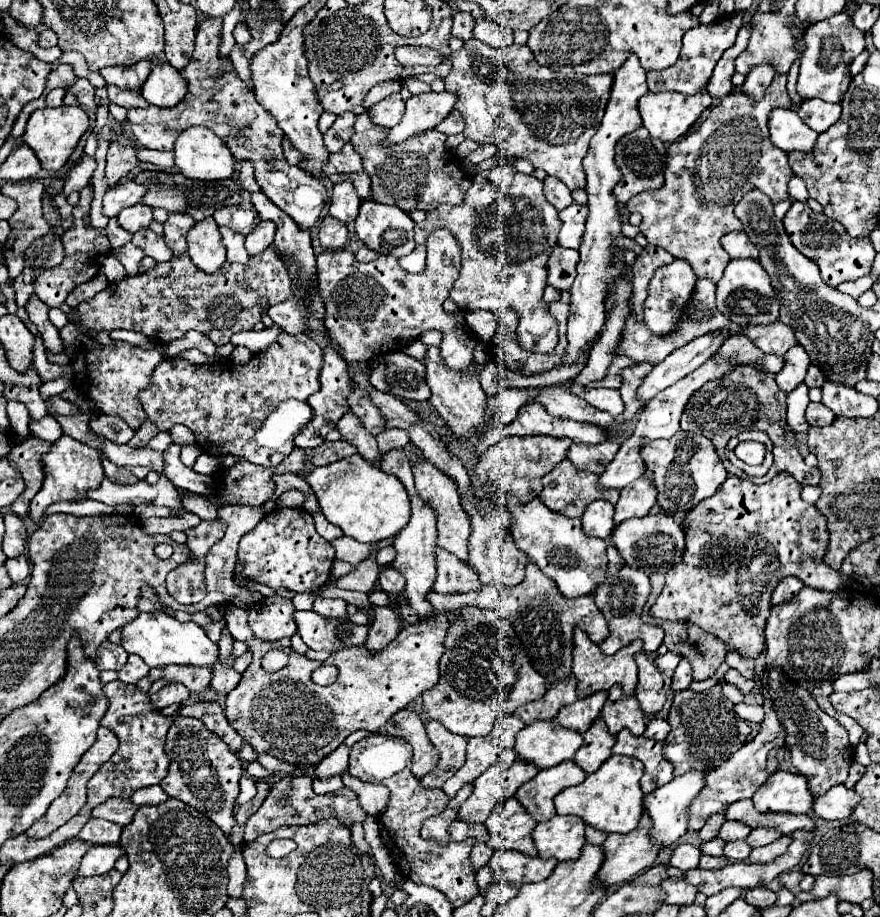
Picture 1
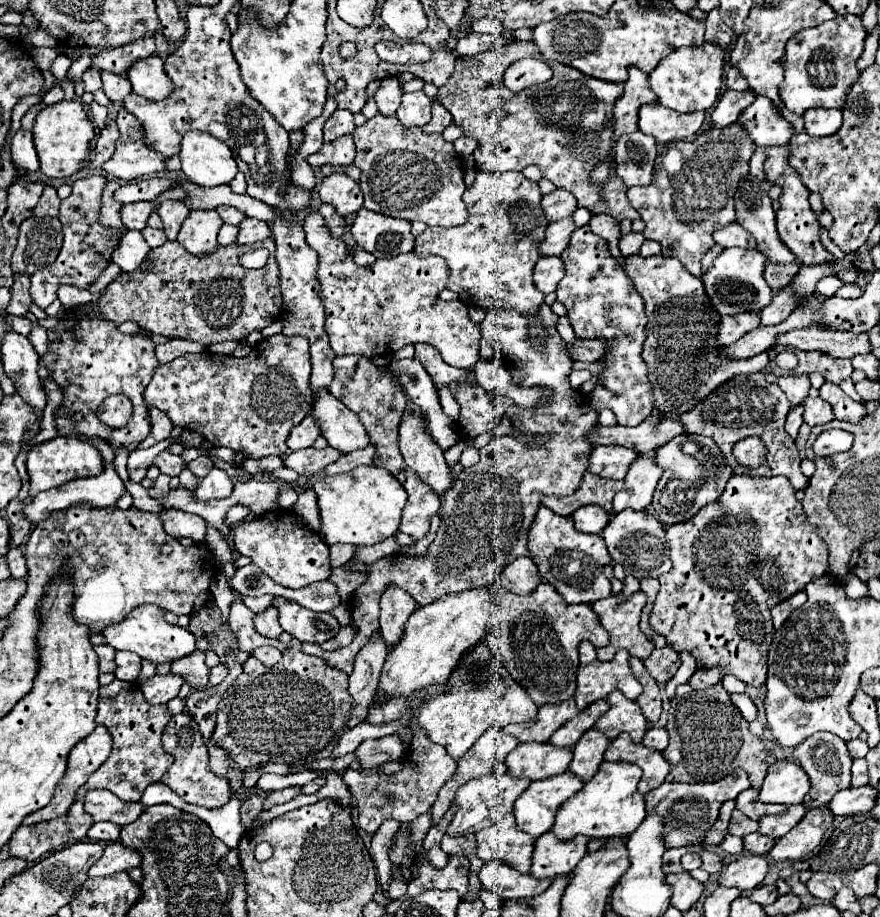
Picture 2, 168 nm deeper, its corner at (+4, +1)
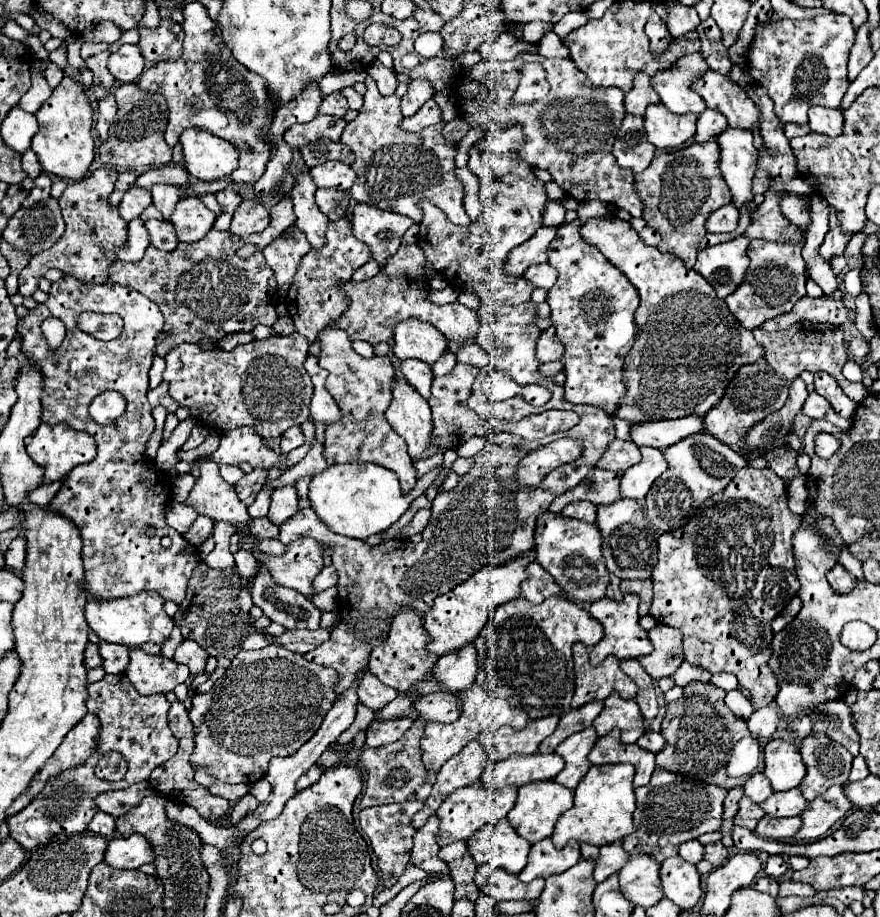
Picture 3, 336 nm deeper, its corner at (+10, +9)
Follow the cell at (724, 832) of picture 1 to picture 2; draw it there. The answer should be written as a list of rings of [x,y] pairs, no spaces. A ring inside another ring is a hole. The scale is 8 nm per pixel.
[[[734,809],[732,819],[730,819],[730,829],[728,829],[730,835],[744,837],[744,835],[748,835],[748,833],[754,833],[756,829],[758,829],[758,821],[752,821],[752,819],[748,819],[746,815],[742,815],[738,809]]]

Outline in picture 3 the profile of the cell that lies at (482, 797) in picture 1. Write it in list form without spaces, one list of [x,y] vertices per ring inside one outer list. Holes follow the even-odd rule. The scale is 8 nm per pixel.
[[[478,781],[470,787],[454,791],[450,797],[444,799],[440,809],[436,811],[436,815],[440,817],[440,831],[436,837],[438,845],[444,847],[444,845],[450,845],[456,841],[468,841],[480,827],[484,827],[488,823],[498,823],[500,819],[504,819],[508,815],[508,811],[514,807],[514,803],[516,803],[516,789],[514,787],[502,787],[496,791],[488,791]]]

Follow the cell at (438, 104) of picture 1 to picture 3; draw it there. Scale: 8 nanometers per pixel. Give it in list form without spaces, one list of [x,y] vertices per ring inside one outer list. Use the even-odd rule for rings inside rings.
[[[414,79],[414,81],[408,85],[406,95],[402,97],[402,115],[406,115],[406,117],[414,115],[428,99],[434,97],[434,93],[436,93],[436,91],[432,89],[432,85],[430,85],[428,81],[424,81],[424,79]]]

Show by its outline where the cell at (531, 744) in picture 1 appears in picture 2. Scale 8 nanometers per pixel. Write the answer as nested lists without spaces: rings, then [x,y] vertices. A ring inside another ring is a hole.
[[[520,743],[506,757],[508,773],[514,777],[528,777],[532,781],[564,773],[572,761],[572,749],[558,749],[546,743]]]

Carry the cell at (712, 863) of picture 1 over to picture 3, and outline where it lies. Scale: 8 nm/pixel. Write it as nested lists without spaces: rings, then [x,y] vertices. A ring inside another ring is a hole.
[[[718,841],[718,843],[708,843],[706,845],[706,855],[704,855],[706,861],[710,861],[714,867],[720,867],[724,865],[724,861],[728,859],[728,849]]]

